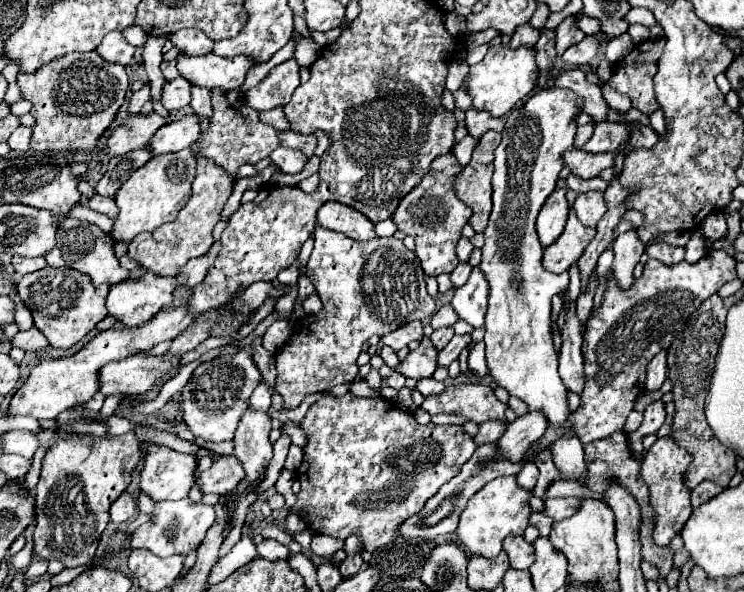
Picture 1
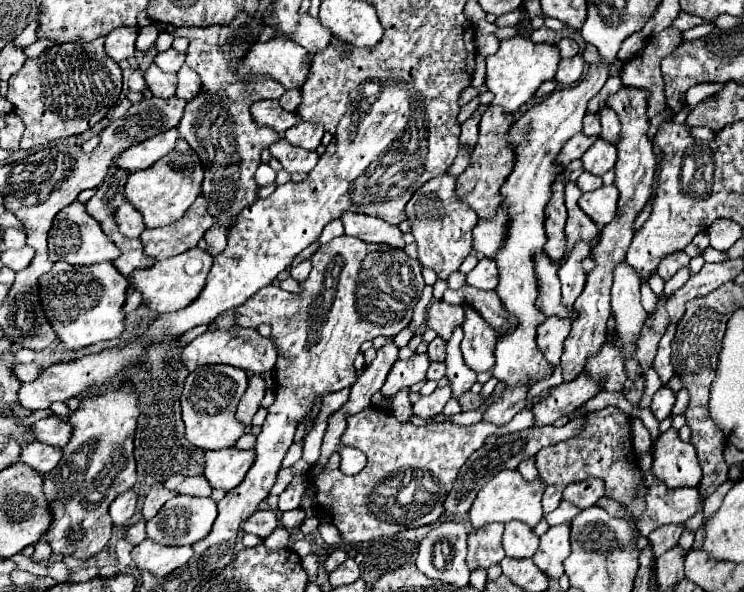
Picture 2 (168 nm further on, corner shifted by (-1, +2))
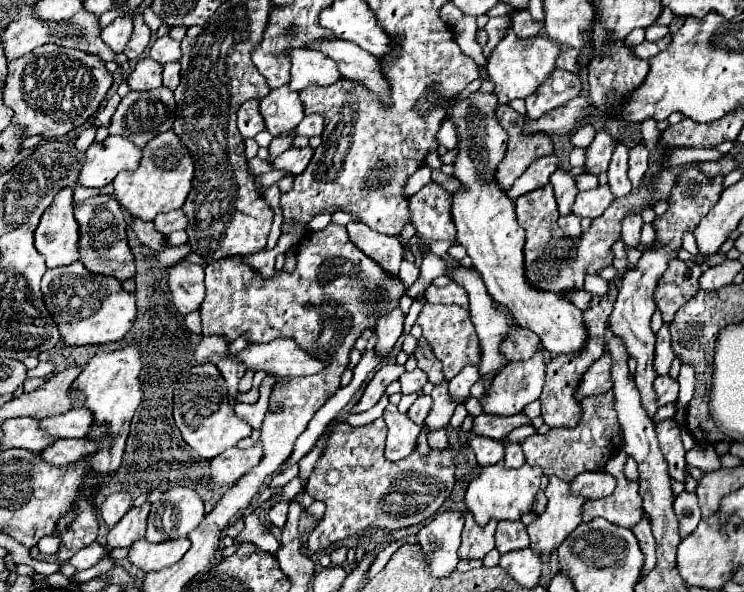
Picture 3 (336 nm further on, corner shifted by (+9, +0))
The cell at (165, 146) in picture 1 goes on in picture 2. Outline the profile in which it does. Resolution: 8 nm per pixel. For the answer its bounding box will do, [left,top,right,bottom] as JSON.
[112,130,180,172]

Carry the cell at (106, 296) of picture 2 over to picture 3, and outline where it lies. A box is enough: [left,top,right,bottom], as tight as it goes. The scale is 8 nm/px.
[42,262,136,346]

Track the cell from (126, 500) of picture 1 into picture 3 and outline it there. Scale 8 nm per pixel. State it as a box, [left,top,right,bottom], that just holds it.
[100,492,132,528]

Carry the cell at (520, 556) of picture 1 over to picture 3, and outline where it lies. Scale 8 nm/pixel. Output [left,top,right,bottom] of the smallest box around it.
[496,522,530,554]

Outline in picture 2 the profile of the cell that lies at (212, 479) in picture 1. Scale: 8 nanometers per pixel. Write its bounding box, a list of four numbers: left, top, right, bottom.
[204,448,256,490]

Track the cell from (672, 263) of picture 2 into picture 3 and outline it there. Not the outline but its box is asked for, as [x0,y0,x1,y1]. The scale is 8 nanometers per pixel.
[656,260,700,324]

